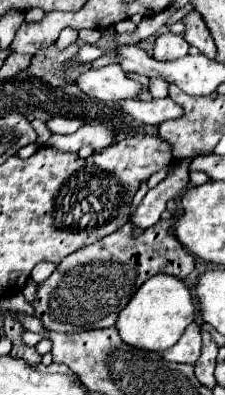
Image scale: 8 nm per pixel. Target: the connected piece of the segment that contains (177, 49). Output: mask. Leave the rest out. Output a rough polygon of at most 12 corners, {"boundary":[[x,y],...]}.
{"boundary":[[165,30],[155,40],[153,58],[187,56],[183,36]]}

